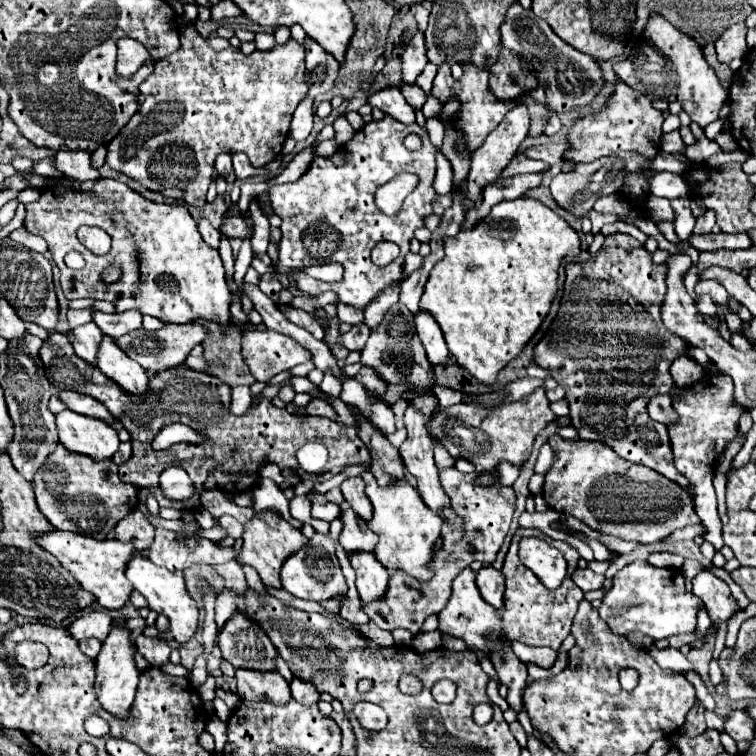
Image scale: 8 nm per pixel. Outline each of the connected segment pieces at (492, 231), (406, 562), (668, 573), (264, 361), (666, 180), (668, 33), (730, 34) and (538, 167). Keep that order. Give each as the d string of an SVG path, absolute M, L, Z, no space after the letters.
M516 198L498 202L490 216L474 230L462 230L456 238L446 238L444 246L446 256L434 264L420 308L428 308L432 316L436 316L456 362L478 382L482 380L492 386L498 372L522 352L548 316L558 292L558 268L566 258L576 258L580 254L580 236L564 218L542 202L534 198Z
M362 476L362 478L366 480L366 492L374 506L374 518L368 522L368 526L372 532L380 536L380 542L374 552L376 558L388 570L402 570L404 574L420 582L428 582L432 578L430 564L436 552L434 544L440 538L442 518L422 502L420 494L406 480L390 484L388 488L380 488L374 476Z
M632 562L614 576L614 584L604 594L598 614L614 634L626 636L628 632L642 632L652 640L660 640L674 634L694 632L700 608L700 600L684 588L680 570L656 568L648 562Z
M250 330L242 338L242 356L258 382L268 382L276 374L312 358L296 340L274 330Z
M658 172L650 178L650 190L654 196L662 196L666 200L672 198L688 198L692 194L684 176L672 172Z
M662 16L650 18L650 24L648 24L646 32L648 32L650 46L658 48L662 52L662 56L672 62L674 72L678 76L676 100L690 114L692 122L696 122L700 128L704 128L710 122L718 120L720 118L720 110L722 110L722 106L728 100L728 92L720 86L720 82L716 80L716 76L712 76L712 70L708 68L706 60L702 56L700 46L690 36L684 36L684 34L676 32L676 28L672 28L672 24L668 24L668 20L664 20Z
M734 24L730 28L724 30L724 34L716 40L716 54L720 62L732 62L734 58L742 58L748 52L748 44L746 44L746 24Z
M516 156L516 160L512 162L512 166L508 166L502 172L502 178L514 176L514 174L520 174L520 172L548 172L548 170L550 170L550 164L546 164L546 162L532 160L528 156Z

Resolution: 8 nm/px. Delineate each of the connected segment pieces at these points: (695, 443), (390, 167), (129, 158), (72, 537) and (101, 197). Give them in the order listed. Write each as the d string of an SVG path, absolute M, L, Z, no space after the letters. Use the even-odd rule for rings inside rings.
M700 382L694 386L696 390L684 390L682 400L674 398L674 408L680 414L680 422L676 426L670 426L670 440L672 440L672 450L674 450L674 466L688 476L692 490L696 492L694 498L694 510L700 516L700 524L706 526L708 534L704 536L704 540L708 540L716 552L722 550L724 542L720 536L720 518L718 518L718 510L716 510L716 492L712 486L712 476L714 476L714 460L718 458L718 454L724 450L724 446L736 436L738 430L738 420L742 416L742 408L732 404L732 382L728 384L728 388L720 390L720 394L716 392L714 382Z
M384 116L378 122L372 120L370 124L366 124L366 128L356 132L350 142L346 142L336 150L336 154L328 158L316 158L308 168L308 172L302 174L300 180L296 180L294 184L272 186L268 190L270 204L274 214L282 218L278 270L282 274L288 274L288 270L300 272L304 266L336 260L344 268L344 276L340 282L328 284L306 274L294 274L294 282L298 290L308 294L320 294L332 290L342 302L352 304L356 308L366 308L386 286L402 282L402 262L404 256L408 254L408 244L414 238L414 230L422 228L424 218L434 214L432 212L432 202L436 198L436 192L432 188L436 174L434 154L436 148L428 140L426 128L420 128L418 124L404 126L392 116ZM408 134L418 134L422 138L420 150L408 150L404 146L402 140ZM402 172L418 174L420 186L416 186L414 192L406 196L396 216L386 216L376 206L374 194L378 186L386 184L388 180L392 180ZM382 240L394 240L394 244L400 246L400 256L392 264L378 268L370 260L370 250Z
M196 26L180 28L180 50L156 62L154 72L140 84L138 112L108 144L106 164L112 170L138 180L146 190L184 204L204 206L212 182L214 158L220 152L244 152L254 168L262 168L280 156L282 144L288 138L292 114L308 94L304 74L304 46L292 38L288 44L278 44L270 52L256 50L254 54L244 56L224 38L202 38Z
M60 530L44 534L44 536L36 536L36 540L40 542L40 546L48 548L48 552L52 552L60 560L60 564L64 564L64 568L72 572L74 578L88 592L92 592L104 608L120 610L130 600L134 586L126 578L126 568L128 568L128 562L140 552L134 548L134 544L120 544L118 540L100 542L88 536L80 536L74 532L60 532Z
M60 178L52 180L52 186L42 192L38 202L26 204L24 228L46 240L48 250L60 268L60 284L68 300L108 300L118 312L136 308L164 324L210 320L224 328L232 320L232 296L226 286L220 254L212 252L212 248L204 244L196 220L184 206L148 202L138 192L116 180L78 182ZM80 224L106 230L112 236L110 252L94 256L86 250L76 238ZM70 250L78 250L84 256L86 268L70 270L64 264L64 256ZM112 264L122 268L122 278L120 282L106 286L102 282L102 272Z

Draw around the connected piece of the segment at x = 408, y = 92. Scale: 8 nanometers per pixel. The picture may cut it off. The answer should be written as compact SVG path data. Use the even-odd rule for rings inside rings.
M402 84L402 86L400 86L400 90L402 90L402 94L404 94L406 102L408 102L414 110L420 110L420 108L422 108L422 104L426 102L426 94L424 94L424 92L422 92L422 88L420 88L420 86L416 86L416 84L412 84L412 86Z

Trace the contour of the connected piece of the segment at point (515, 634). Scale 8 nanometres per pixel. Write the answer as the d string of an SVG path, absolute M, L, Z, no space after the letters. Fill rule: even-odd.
M518 528L516 534L514 534L514 540L508 548L508 554L506 554L506 560L504 560L504 566L502 566L502 574L506 576L506 592L504 592L504 632L508 632L508 640L518 640L518 642L524 642L528 646L548 646L548 648L554 648L558 650L564 642L564 638L570 634L570 626L572 626L572 620L574 620L574 614L578 610L578 604L582 602L584 594L578 586L574 586L572 582L572 574L576 570L576 562L580 558L578 550L572 548L568 542L564 540L558 540L558 542L552 542L556 544L556 548L564 554L564 558L568 560L568 576L564 580L564 584L556 590L548 590L546 586L542 586L542 582L530 572L524 568L524 564L520 562L518 558L518 540L522 536L540 536L542 532L540 530L530 530L530 528Z

